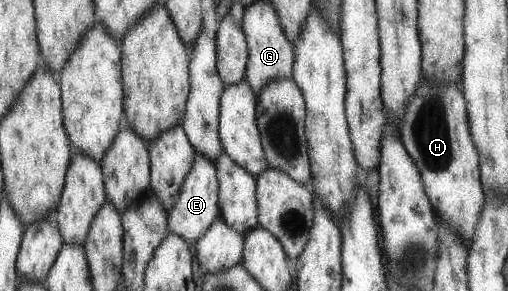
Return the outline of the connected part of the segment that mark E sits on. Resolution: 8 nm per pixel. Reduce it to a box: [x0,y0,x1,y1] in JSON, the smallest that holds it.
[167,153,219,243]

